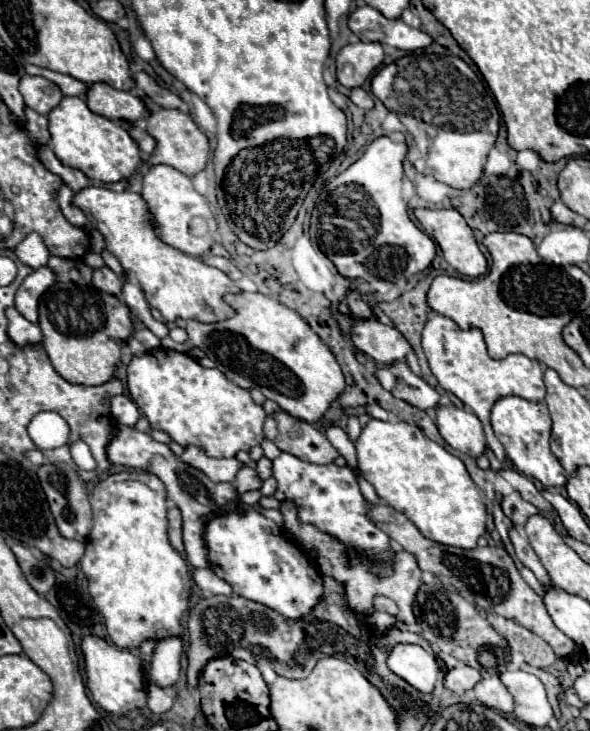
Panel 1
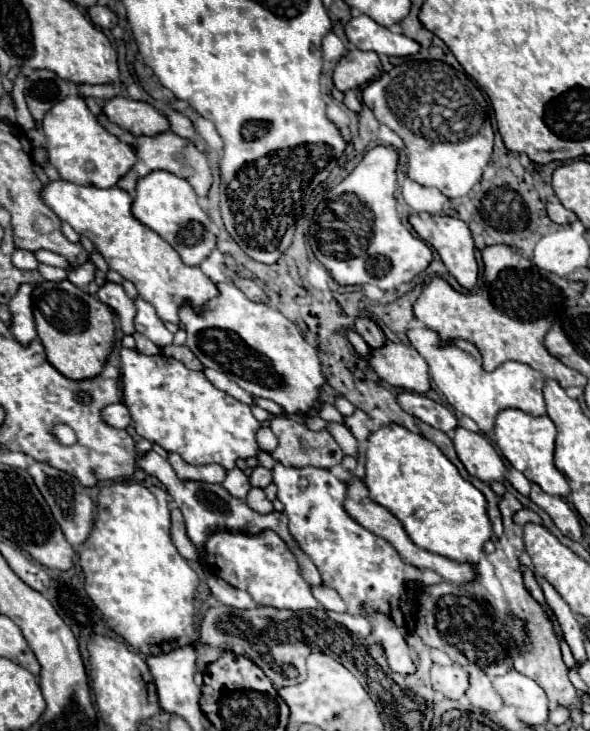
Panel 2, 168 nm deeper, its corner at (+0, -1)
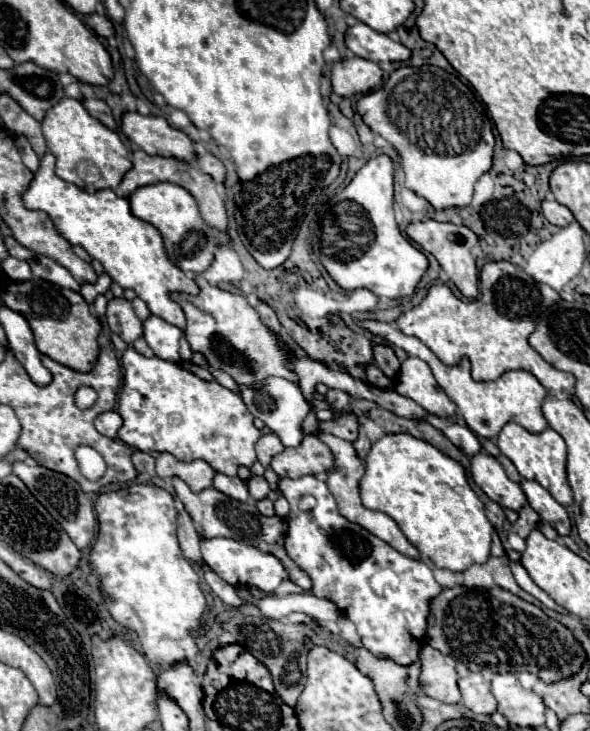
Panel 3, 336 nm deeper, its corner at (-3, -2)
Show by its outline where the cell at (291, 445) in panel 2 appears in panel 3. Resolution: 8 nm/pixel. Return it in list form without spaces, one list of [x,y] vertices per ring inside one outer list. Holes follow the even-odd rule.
[[[305,434],[297,448],[285,448],[277,454],[271,460],[271,468],[279,478],[301,478],[307,474],[323,476],[333,468],[333,456],[315,434]]]

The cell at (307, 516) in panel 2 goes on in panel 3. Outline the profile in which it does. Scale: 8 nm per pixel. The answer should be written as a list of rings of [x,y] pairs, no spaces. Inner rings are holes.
[[[301,476],[297,480],[281,478],[279,488],[291,504],[285,550],[313,580],[313,594],[331,600],[355,624],[363,646],[371,654],[403,666],[415,662],[427,632],[429,602],[443,590],[435,582],[433,570],[425,562],[403,556],[387,542],[343,518],[323,480],[315,476]],[[305,494],[317,500],[317,506],[309,512],[299,510],[299,500]]]

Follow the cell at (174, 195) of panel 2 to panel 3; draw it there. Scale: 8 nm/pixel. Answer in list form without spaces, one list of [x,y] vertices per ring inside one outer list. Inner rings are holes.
[[[169,182],[143,186],[129,196],[129,204],[131,212],[137,218],[153,224],[159,230],[159,234],[163,236],[167,256],[175,266],[179,266],[183,272],[193,272],[193,274],[201,274],[209,268],[209,264],[213,262],[213,252],[217,248],[215,232],[203,222],[197,202],[185,188]]]

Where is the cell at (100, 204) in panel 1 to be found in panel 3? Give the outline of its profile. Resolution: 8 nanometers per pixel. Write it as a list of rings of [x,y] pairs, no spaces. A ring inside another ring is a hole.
[[[47,152],[41,158],[39,170],[35,172],[27,192],[23,194],[23,204],[29,210],[47,212],[59,236],[63,236],[71,246],[81,246],[91,258],[99,260],[115,284],[135,290],[135,294],[149,306],[151,314],[173,326],[179,326],[179,330],[185,328],[185,314],[177,302],[169,300],[169,294],[197,294],[199,288],[191,276],[187,276],[167,258],[159,230],[155,230],[155,226],[149,222],[133,216],[125,198],[119,198],[109,188],[89,194],[83,188],[61,180],[55,174],[55,156]]]

